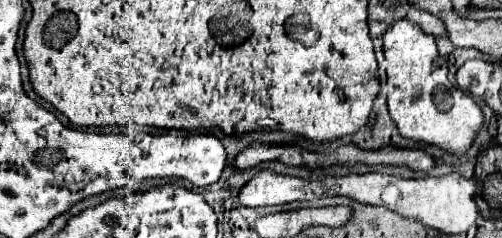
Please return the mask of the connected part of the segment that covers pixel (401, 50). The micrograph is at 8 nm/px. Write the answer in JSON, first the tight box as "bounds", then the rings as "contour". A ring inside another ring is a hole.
{"bounds":[384,18,482,154],"contour":[[[406,18],[394,20],[384,30],[384,60],[386,60],[386,74],[388,74],[388,114],[396,122],[400,136],[416,140],[416,142],[428,142],[436,144],[446,152],[462,154],[470,148],[480,124],[482,124],[482,110],[480,106],[466,94],[462,94],[458,88],[450,86],[446,72],[448,66],[444,66],[444,60],[438,56],[438,48],[434,42],[434,36],[420,30],[420,26],[412,24]],[[438,86],[446,86],[452,96],[452,108],[446,112],[440,112],[434,104],[432,92]]]}

